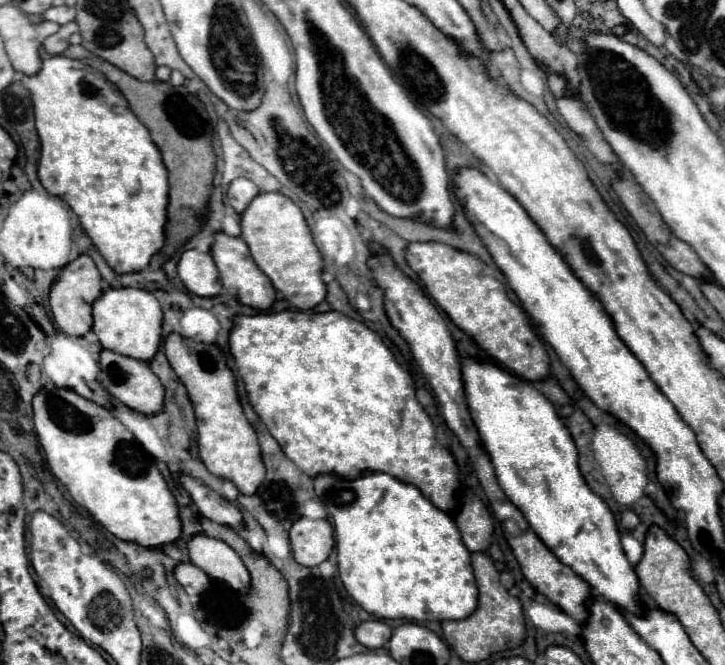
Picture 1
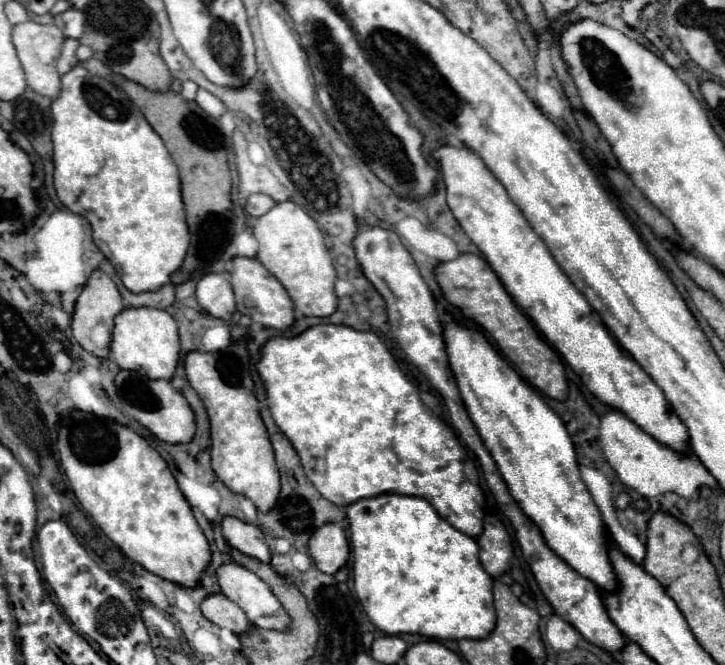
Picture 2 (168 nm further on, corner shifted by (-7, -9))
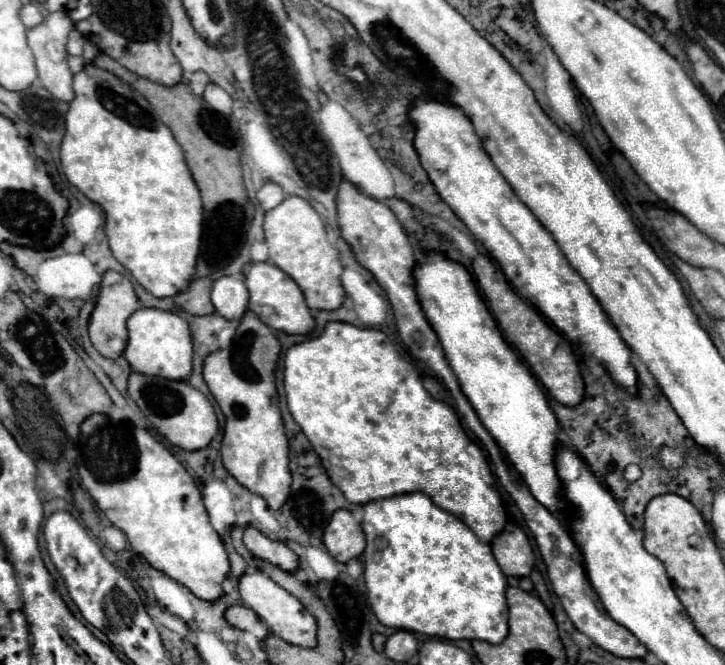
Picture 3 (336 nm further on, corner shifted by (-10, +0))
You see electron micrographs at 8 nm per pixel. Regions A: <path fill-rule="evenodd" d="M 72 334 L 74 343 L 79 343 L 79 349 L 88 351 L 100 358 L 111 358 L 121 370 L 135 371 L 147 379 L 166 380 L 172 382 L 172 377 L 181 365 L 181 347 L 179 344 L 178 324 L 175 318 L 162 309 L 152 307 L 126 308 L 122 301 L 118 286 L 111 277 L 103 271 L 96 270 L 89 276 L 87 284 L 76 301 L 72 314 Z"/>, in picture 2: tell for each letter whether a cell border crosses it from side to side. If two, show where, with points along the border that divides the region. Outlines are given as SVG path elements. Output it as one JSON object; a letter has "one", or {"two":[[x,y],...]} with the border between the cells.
{"A":{"two":[[125,307],[113,321],[109,356]]}}

